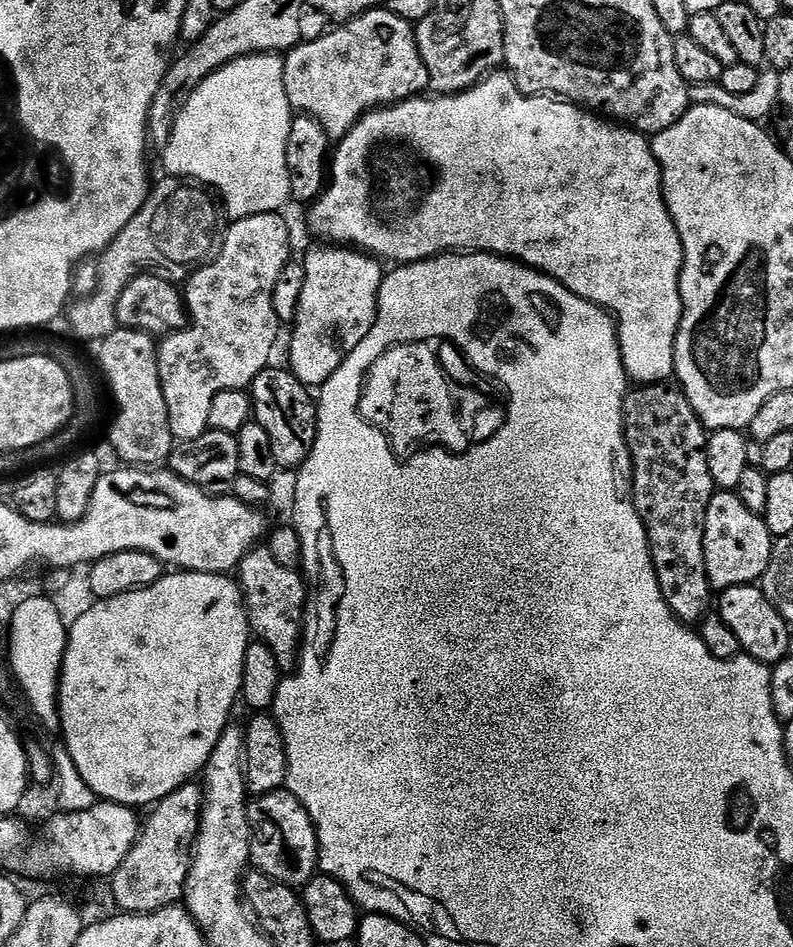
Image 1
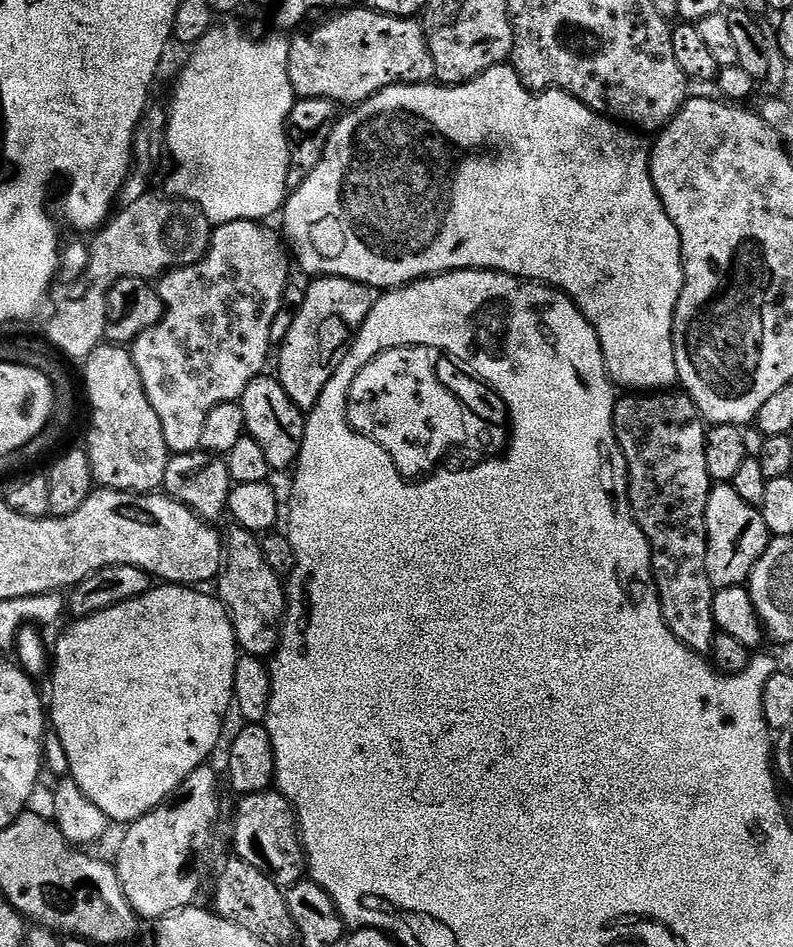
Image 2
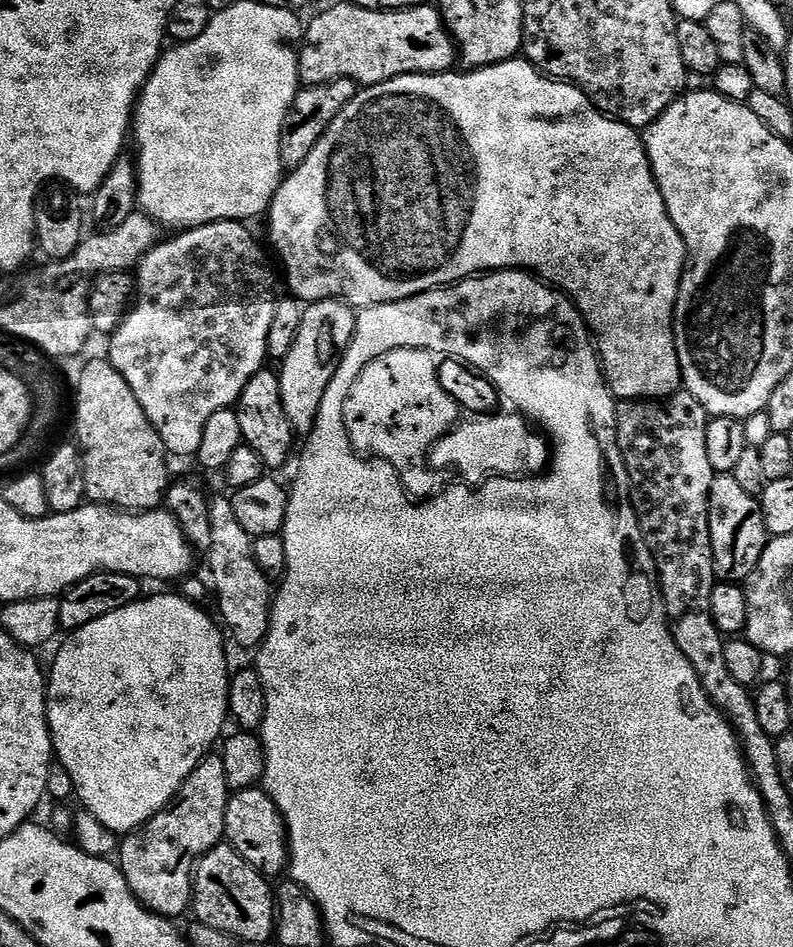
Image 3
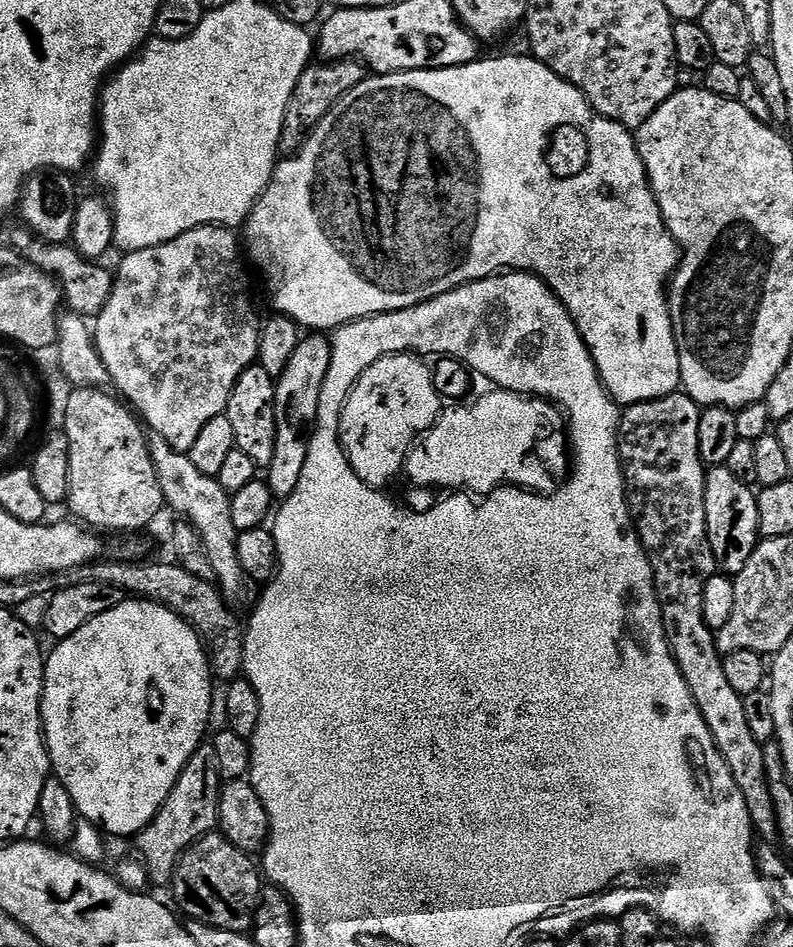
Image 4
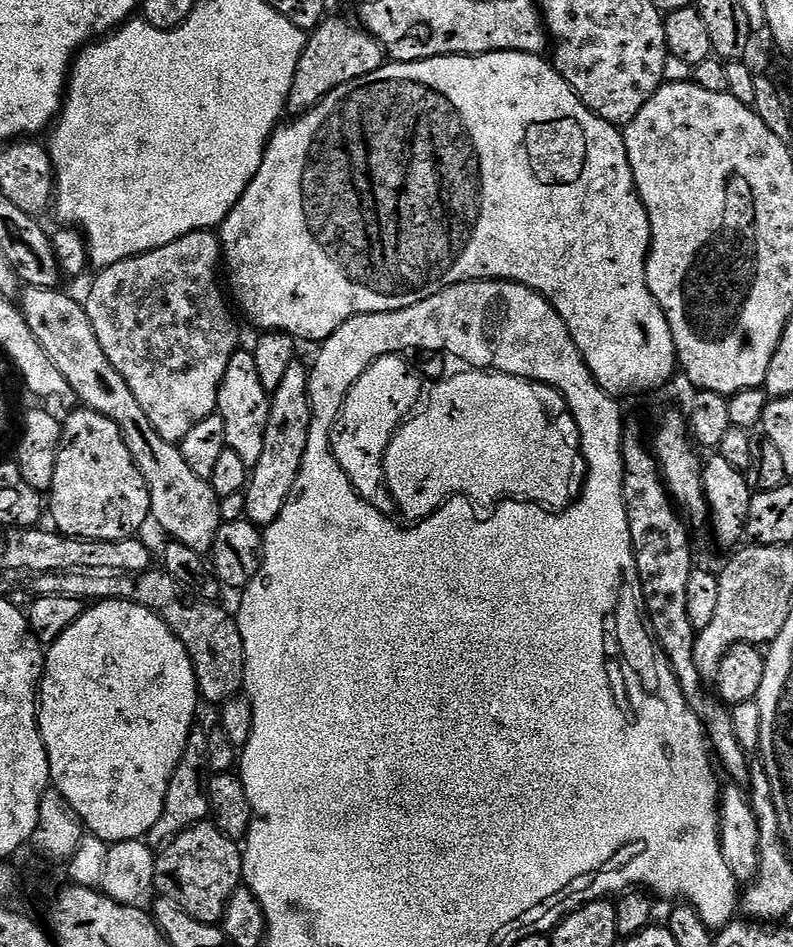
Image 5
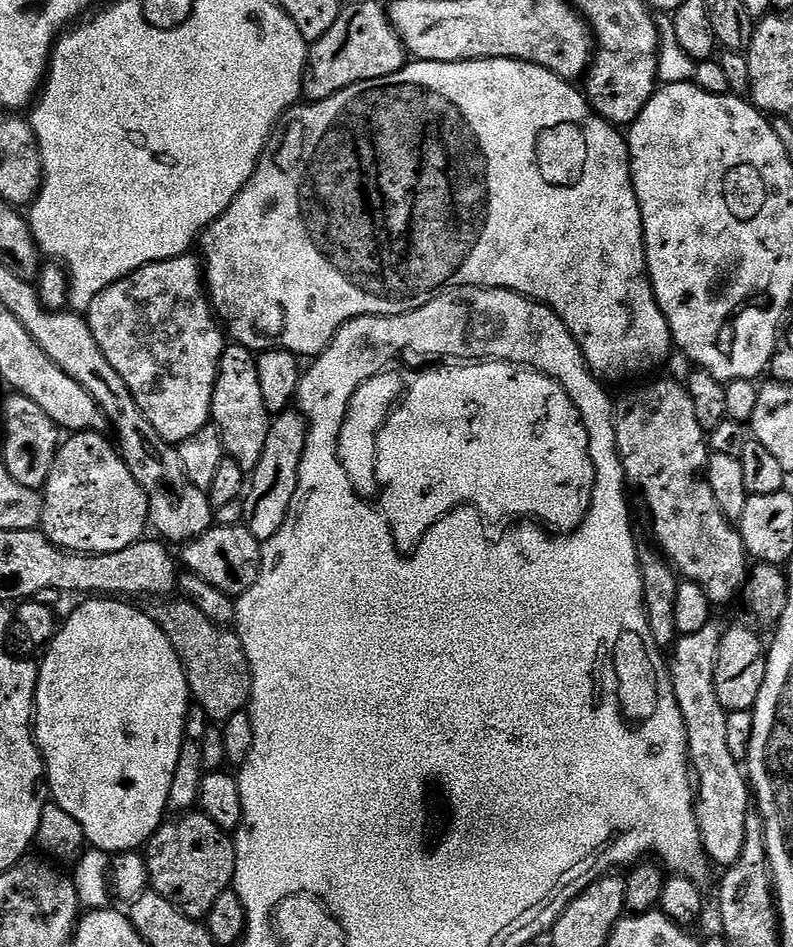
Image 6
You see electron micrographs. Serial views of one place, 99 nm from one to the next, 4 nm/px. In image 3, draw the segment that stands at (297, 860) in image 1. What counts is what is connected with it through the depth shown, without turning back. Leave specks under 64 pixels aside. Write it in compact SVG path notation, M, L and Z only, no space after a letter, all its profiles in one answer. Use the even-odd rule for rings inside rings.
M263 787L241 788L233 791L228 798L224 835L227 843L236 849L236 853L250 866L254 866L265 877L273 878L280 871L285 871L290 860L288 850L288 827L284 825L278 806L264 791Z

